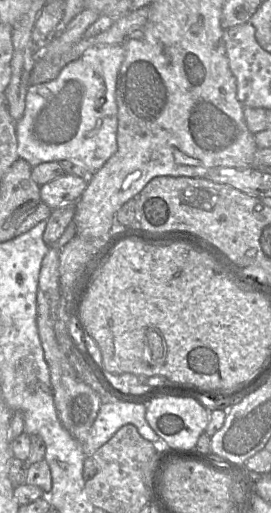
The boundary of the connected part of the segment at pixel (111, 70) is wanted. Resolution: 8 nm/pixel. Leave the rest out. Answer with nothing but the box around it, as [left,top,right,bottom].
[16,44,125,176]

